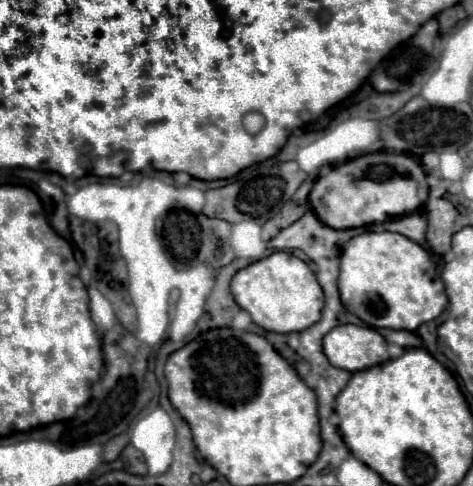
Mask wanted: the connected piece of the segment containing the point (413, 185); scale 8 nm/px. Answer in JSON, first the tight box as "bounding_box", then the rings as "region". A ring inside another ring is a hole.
{"bounding_box":[308,152,426,228],"region":[[[374,152],[334,166],[330,172],[320,176],[308,200],[314,214],[330,228],[358,228],[416,212],[426,198],[426,172],[416,158],[408,154]]]}

